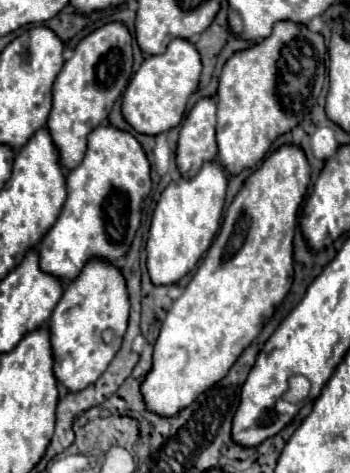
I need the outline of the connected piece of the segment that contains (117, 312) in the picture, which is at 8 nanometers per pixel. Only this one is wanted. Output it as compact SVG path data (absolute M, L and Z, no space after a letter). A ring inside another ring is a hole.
M92 259L86 263L82 273L70 281L64 289L60 303L56 305L50 321L50 343L54 355L54 377L58 385L66 387L66 391L76 393L84 387L92 385L114 359L120 349L126 325L128 325L128 291L124 287L124 277L120 271L102 259ZM112 329L114 341L104 343L102 331Z

